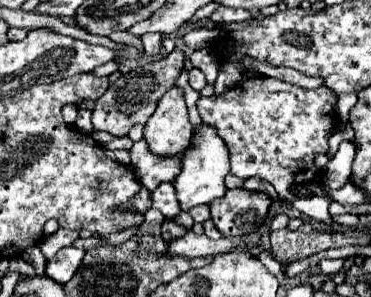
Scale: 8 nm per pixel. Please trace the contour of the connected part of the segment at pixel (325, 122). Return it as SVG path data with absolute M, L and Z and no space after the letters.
M276 78L242 80L220 96L200 98L202 120L216 130L230 150L230 174L262 178L286 196L294 184L308 184L310 174L320 174L314 156L326 152L328 138L336 132L336 96L330 88L304 90Z

